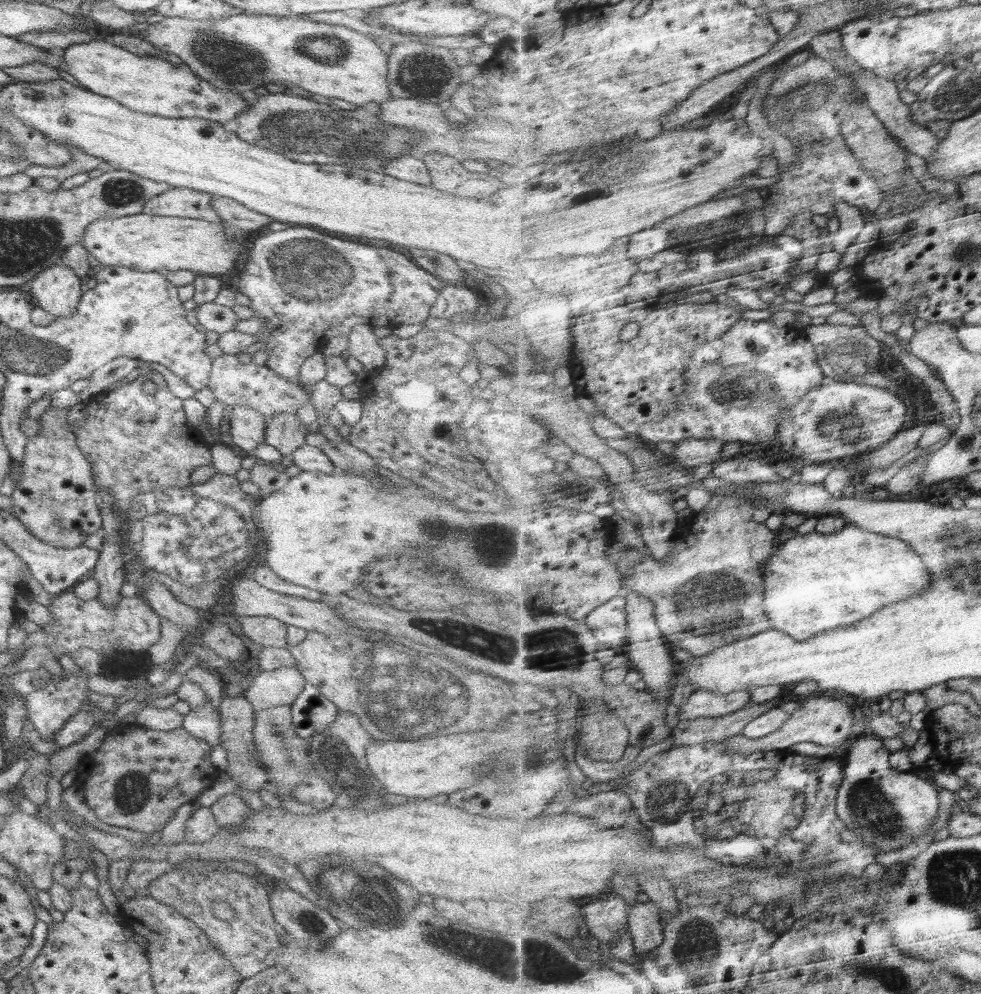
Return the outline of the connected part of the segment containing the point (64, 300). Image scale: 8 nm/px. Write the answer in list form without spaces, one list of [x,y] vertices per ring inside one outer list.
[[[50,266],[25,288],[28,297],[54,318],[69,317],[78,308],[82,289],[78,275],[66,266]]]

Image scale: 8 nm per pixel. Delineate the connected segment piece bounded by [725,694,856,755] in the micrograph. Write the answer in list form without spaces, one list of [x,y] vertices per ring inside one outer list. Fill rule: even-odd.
[[[816,694],[808,695],[798,700],[801,704],[801,709],[792,713],[780,730],[768,736],[755,739],[751,739],[744,734],[731,736],[725,740],[728,753],[730,755],[752,755],[752,753],[759,751],[790,750],[797,744],[805,742],[815,742],[822,746],[834,748],[836,745],[844,744],[848,740],[853,741],[855,737],[852,733],[852,728],[856,724],[856,716],[854,716],[854,710],[852,710],[848,702],[827,695],[818,697]]]

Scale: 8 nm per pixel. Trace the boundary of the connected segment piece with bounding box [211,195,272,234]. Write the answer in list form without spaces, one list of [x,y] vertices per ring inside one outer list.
[[[214,195],[211,205],[217,212],[217,215],[239,233],[246,234],[262,228],[262,224],[268,226],[272,222],[270,217],[255,210],[250,210],[247,206],[228,197]]]

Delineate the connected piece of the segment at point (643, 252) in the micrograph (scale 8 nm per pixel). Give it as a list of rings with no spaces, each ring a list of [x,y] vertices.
[[[666,226],[650,227],[630,237],[632,244],[629,244],[628,257],[636,263],[677,247],[676,240]]]

